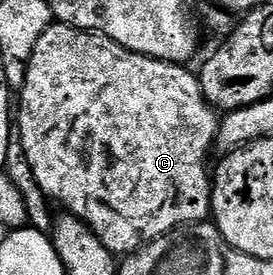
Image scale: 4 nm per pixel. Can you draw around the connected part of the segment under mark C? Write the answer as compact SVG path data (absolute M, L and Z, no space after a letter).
M52 24L37 40L37 48L26 59L27 75L21 91L23 97L23 111L17 114L17 142L23 145L23 154L31 165L31 174L39 185L39 190L47 198L55 202L64 202L66 209L75 217L87 224L87 227L99 237L109 248L109 252L116 256L134 254L136 250L147 246L153 240L165 236L171 230L178 230L181 226L191 226L195 222L208 221L211 214L211 187L213 174L207 170L207 157L215 150L215 138L219 134L220 115L214 106L210 106L203 95L198 77L187 71L188 67L173 62L162 62L149 56L141 56L137 52L129 52L121 48L113 40L103 34L92 34L85 30L78 30L72 26Z

